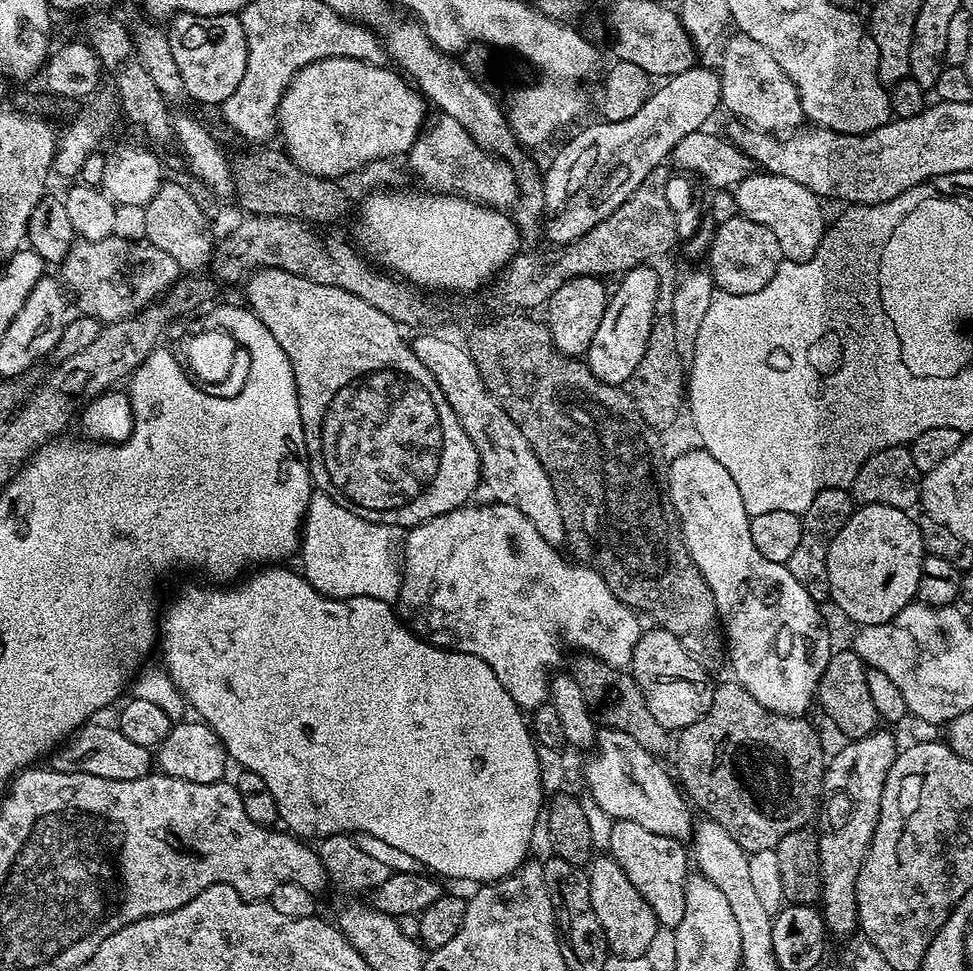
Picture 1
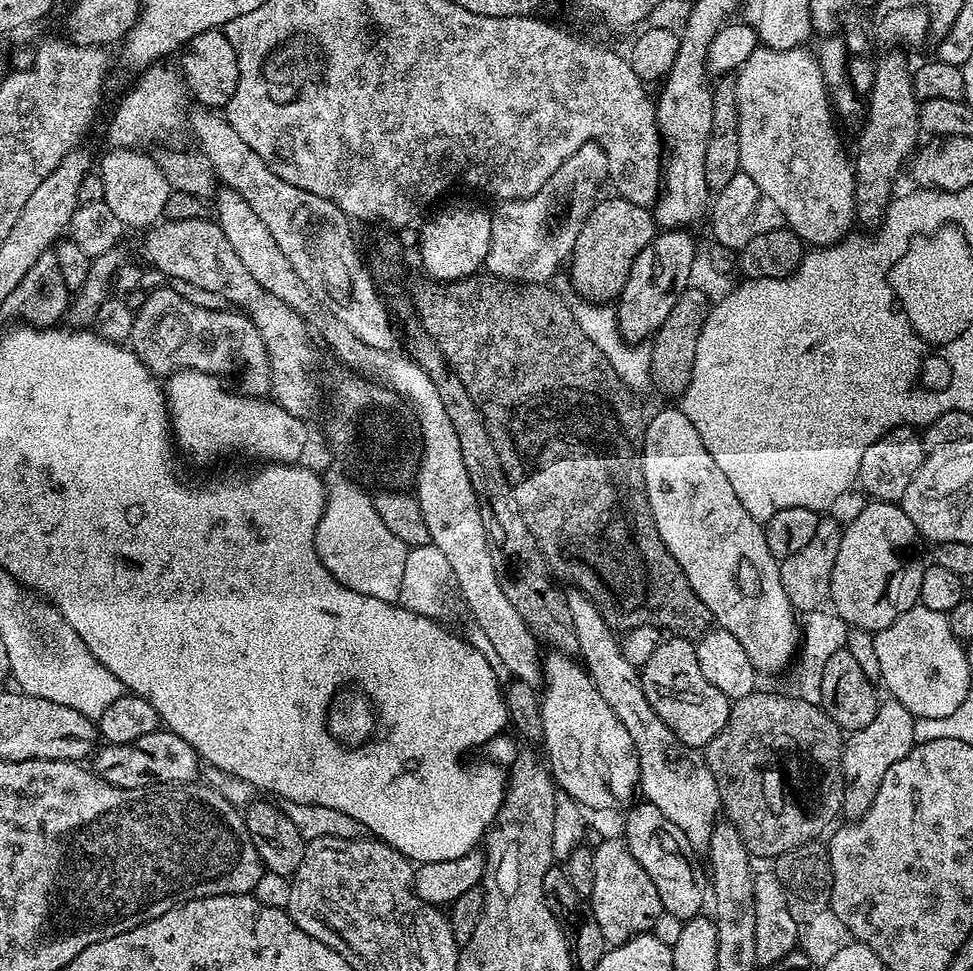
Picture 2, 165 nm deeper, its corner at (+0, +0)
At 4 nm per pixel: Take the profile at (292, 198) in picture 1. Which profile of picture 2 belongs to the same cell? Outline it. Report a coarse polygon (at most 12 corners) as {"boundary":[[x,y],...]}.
{"boundary":[[410,284],[553,577],[713,627],[646,412],[552,286]]}

